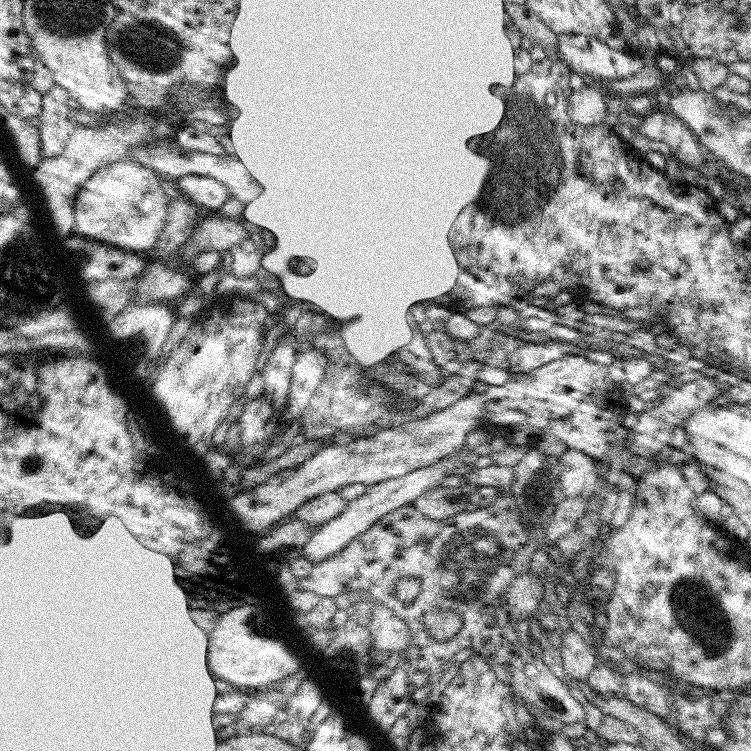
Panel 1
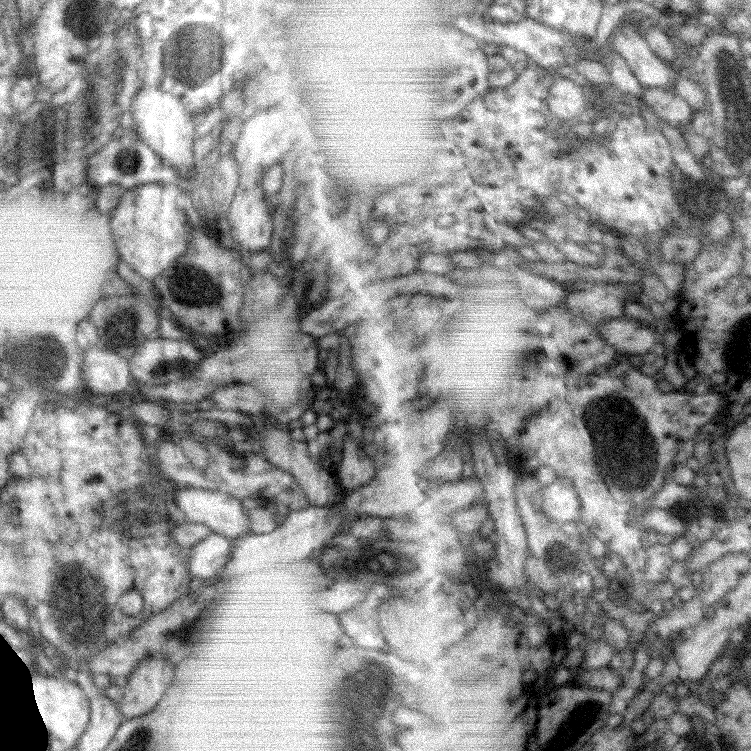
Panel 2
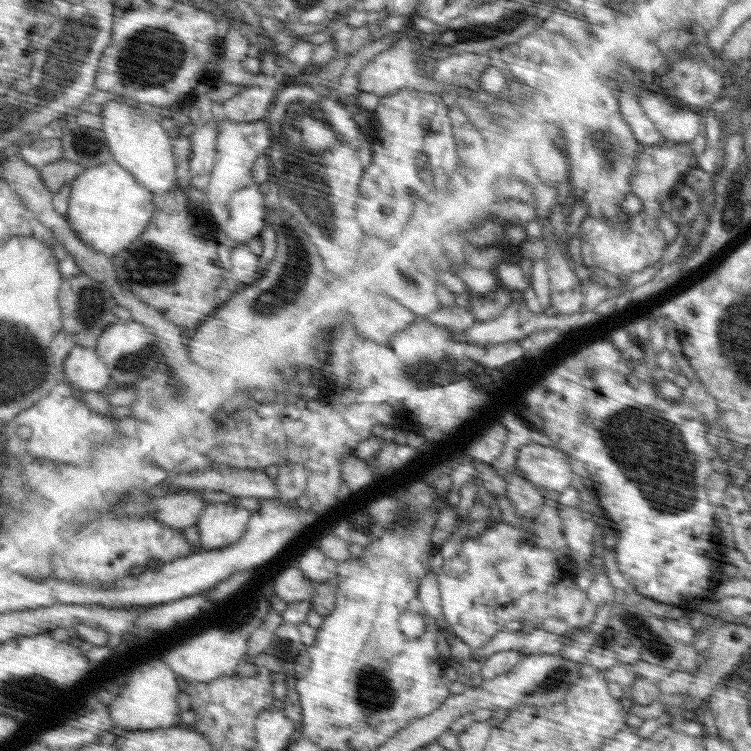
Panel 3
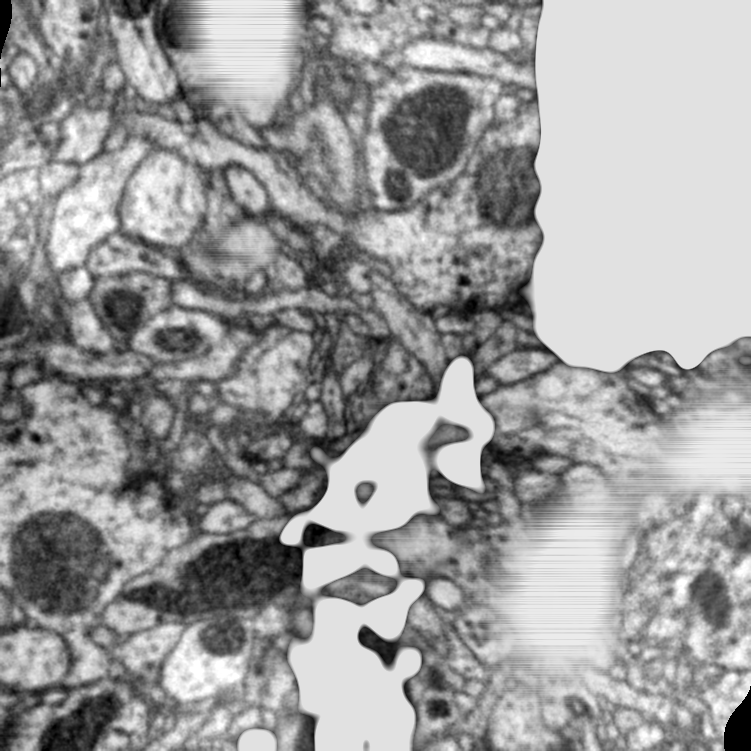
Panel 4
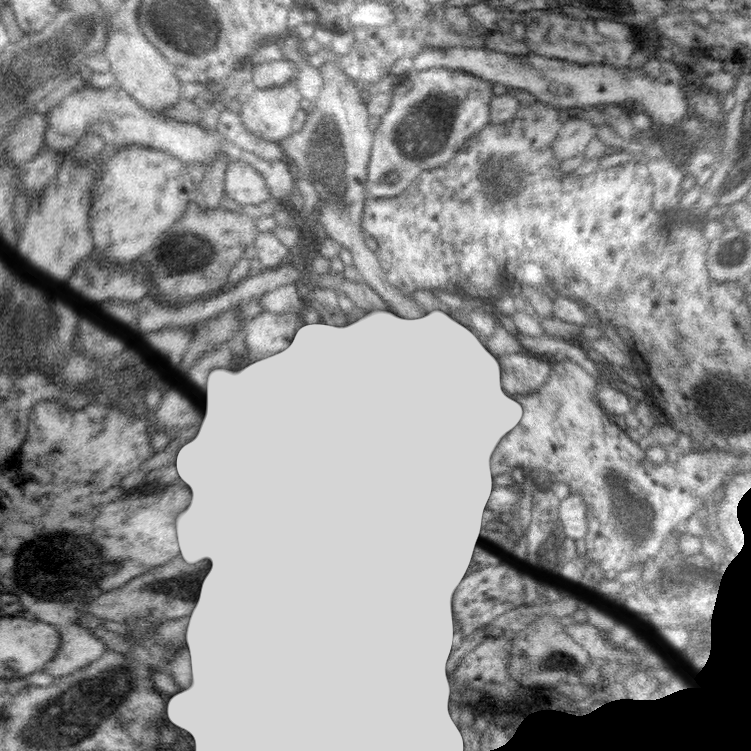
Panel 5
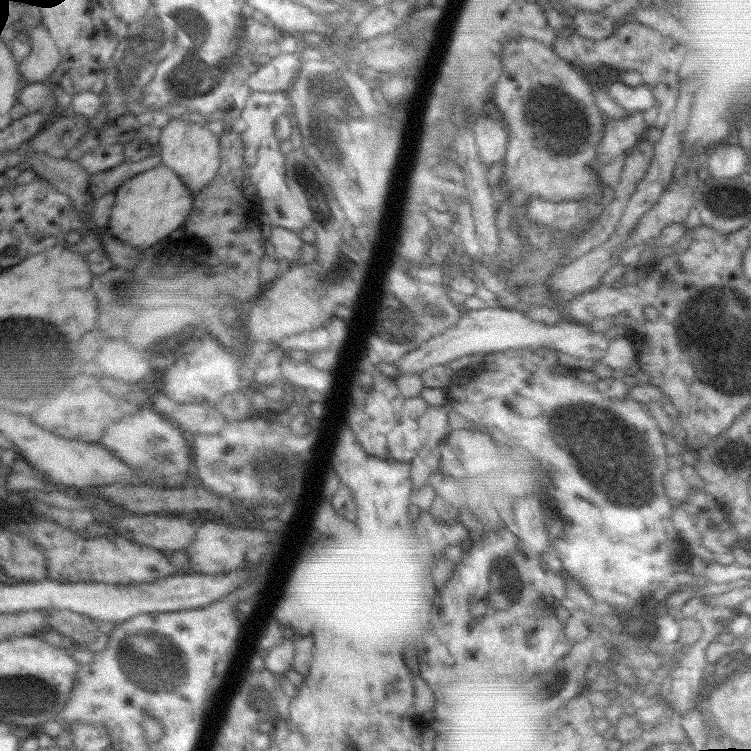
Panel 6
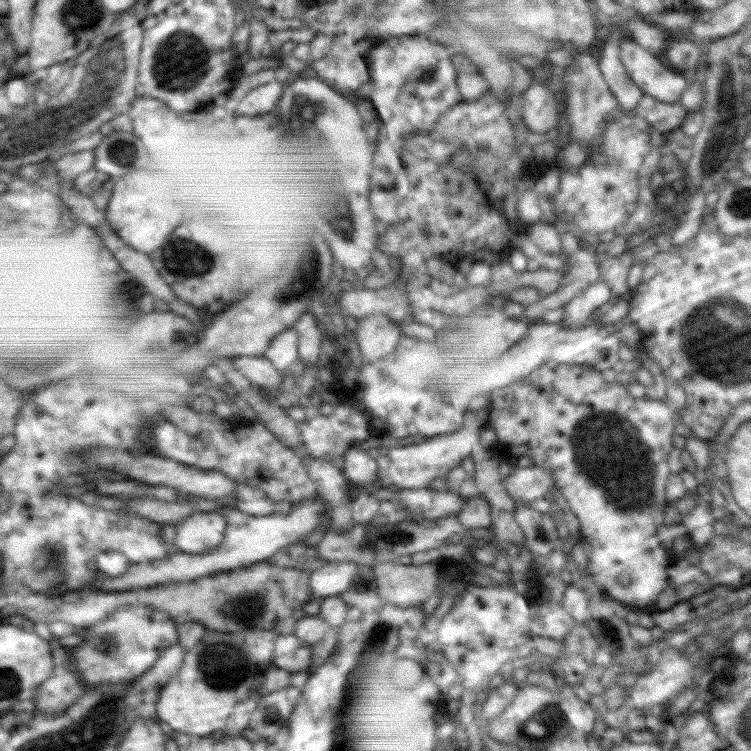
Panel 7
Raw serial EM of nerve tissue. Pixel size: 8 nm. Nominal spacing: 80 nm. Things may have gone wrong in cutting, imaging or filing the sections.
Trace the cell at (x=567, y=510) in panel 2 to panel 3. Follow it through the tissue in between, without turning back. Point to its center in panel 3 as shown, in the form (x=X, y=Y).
(x=549, y=469)

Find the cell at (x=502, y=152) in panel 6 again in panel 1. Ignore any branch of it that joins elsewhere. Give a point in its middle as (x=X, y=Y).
(x=589, y=106)

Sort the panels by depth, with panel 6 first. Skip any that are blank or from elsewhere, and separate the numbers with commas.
6, 3, 7, 2, 5, 4, 1

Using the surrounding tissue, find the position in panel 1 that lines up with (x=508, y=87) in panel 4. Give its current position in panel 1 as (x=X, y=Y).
(x=518, y=43)

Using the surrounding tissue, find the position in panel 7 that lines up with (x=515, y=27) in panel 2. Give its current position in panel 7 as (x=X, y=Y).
(x=490, y=26)

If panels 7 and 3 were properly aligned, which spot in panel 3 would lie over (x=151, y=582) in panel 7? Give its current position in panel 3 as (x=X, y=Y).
(x=192, y=582)

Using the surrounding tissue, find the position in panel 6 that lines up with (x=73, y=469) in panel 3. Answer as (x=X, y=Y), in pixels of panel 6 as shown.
(x=99, y=451)

